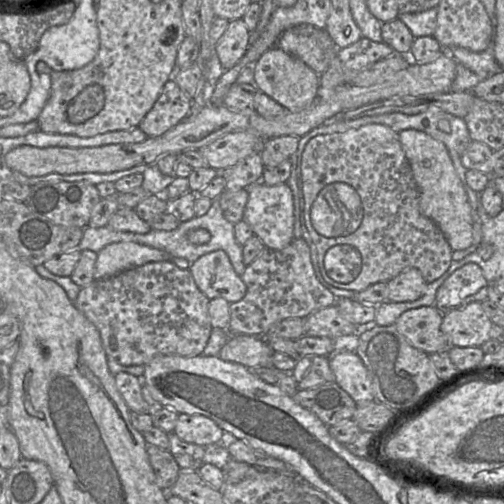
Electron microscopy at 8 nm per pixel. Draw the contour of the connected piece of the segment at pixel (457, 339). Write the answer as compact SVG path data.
M471 302L466 306L443 313L441 330L455 347L481 347L490 340L493 326L481 302Z

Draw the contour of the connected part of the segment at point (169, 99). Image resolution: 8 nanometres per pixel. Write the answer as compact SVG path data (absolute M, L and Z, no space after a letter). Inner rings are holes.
M173 80L164 85L152 109L138 125L148 138L168 132L189 115L192 99Z

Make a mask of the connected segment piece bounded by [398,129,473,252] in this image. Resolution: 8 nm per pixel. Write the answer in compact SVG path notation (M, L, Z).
M405 129L398 134L419 190L421 213L436 223L453 252L470 247L473 243L471 206L464 183L454 168L447 147L423 131Z

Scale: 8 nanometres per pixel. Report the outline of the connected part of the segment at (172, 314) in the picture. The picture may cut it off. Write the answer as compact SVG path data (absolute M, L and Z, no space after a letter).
M171 261L149 262L142 266L121 272L115 276L93 281L88 286L81 288L73 303L98 330L107 358L113 359L116 363L122 366L145 366L154 357L159 355L179 355L184 357L202 355L213 329L208 313L209 299L199 290L190 271L188 269L178 267Z

